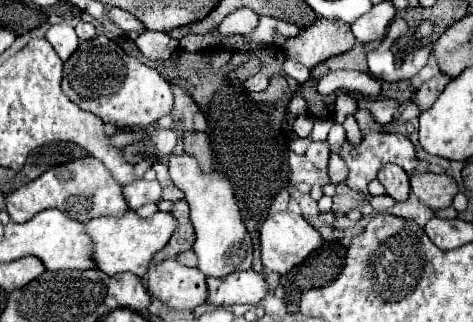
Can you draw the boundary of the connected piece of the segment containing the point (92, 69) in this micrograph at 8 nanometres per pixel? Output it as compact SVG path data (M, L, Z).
M103 35L83 41L65 61L61 89L83 111L89 111L101 117L103 123L113 123L121 129L149 129L157 119L169 115L173 109L173 93L169 83L155 69L127 55L117 41Z

